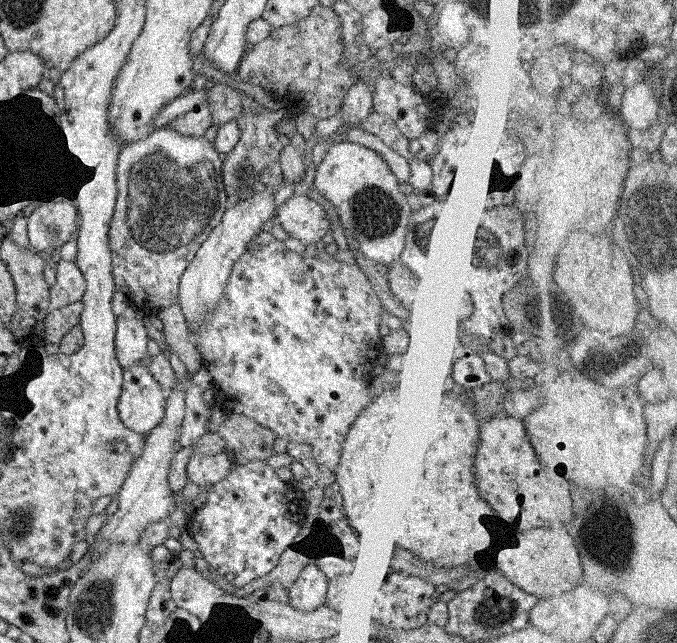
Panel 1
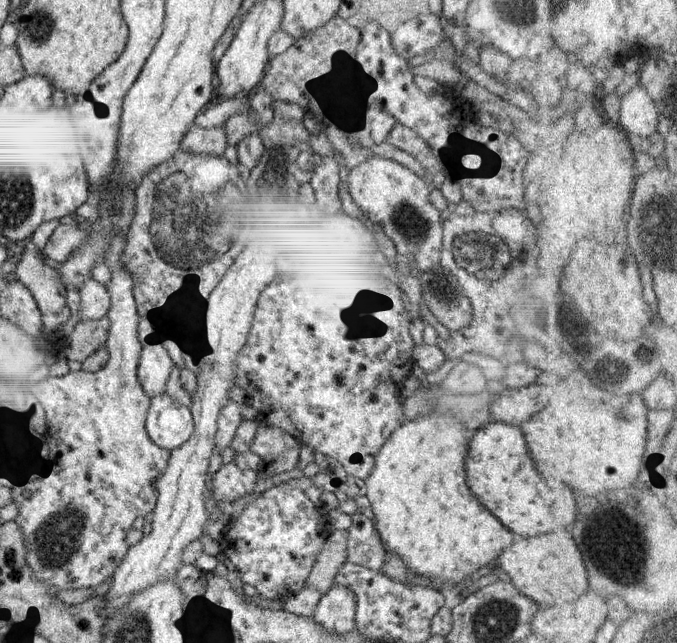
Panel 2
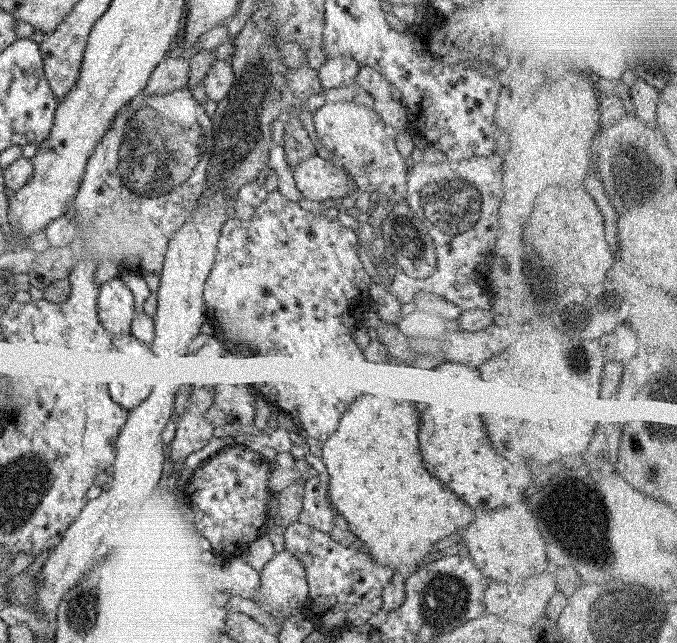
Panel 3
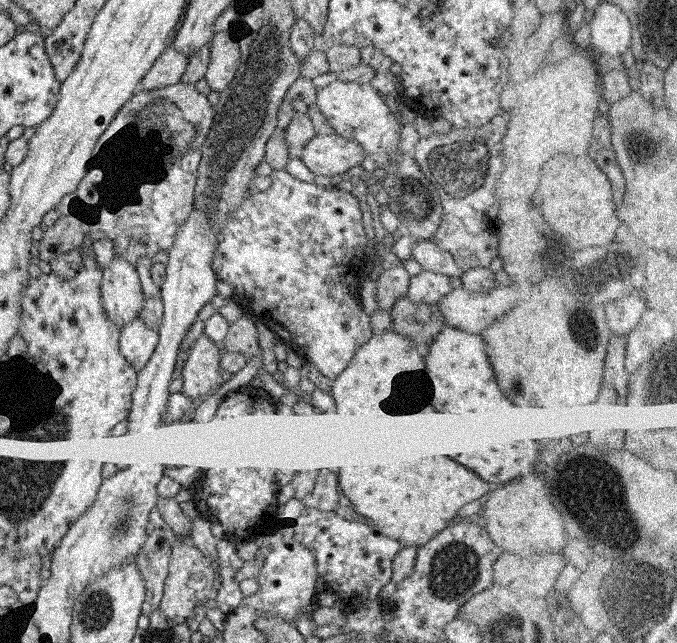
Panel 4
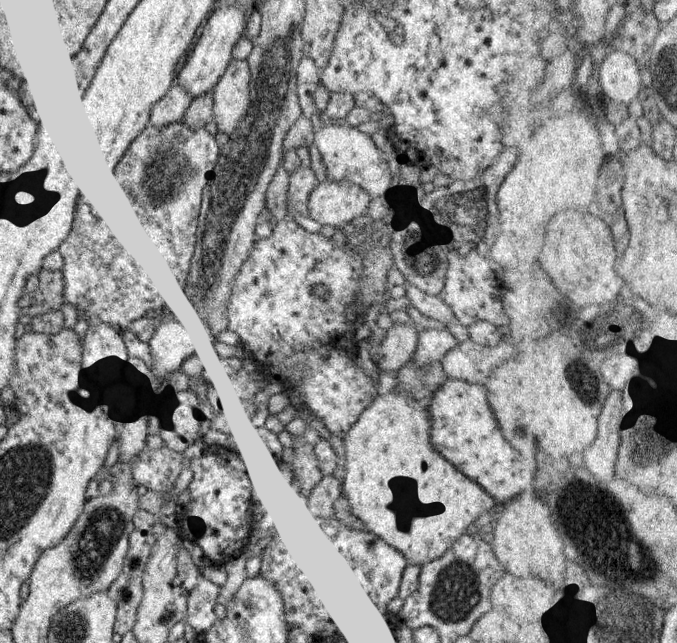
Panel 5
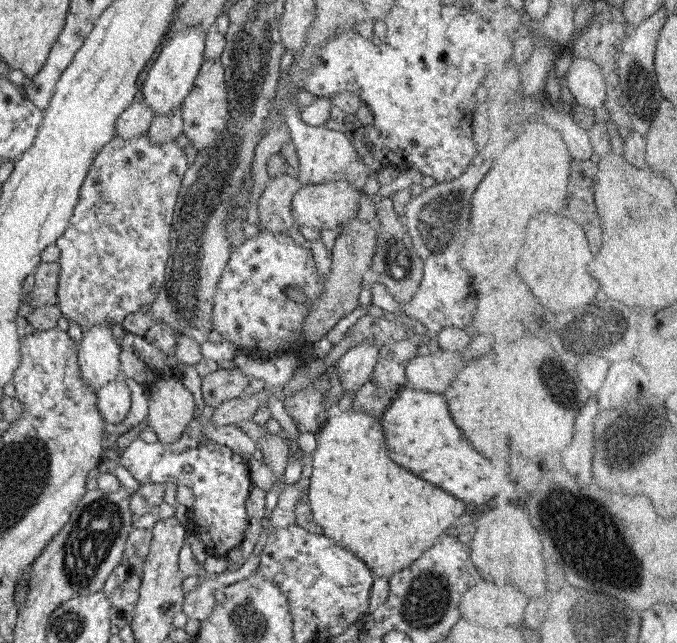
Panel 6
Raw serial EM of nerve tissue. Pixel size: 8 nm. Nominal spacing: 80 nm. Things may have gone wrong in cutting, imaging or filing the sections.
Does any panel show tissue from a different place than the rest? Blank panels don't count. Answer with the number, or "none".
none

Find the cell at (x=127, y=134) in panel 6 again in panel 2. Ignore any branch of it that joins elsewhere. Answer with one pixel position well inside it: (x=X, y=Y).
(x=205, y=142)

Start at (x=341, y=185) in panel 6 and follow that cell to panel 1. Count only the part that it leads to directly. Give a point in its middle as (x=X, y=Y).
(x=301, y=216)

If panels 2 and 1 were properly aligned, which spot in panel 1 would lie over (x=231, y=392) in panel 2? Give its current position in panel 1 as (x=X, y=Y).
(x=204, y=375)

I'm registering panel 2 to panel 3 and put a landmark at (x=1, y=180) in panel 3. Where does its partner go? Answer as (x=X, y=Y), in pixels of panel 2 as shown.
(x=35, y=249)

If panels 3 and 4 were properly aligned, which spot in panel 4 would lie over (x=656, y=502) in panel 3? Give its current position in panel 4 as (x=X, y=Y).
(x=668, y=477)

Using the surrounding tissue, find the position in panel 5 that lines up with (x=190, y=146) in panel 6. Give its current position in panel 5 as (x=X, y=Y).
(x=218, y=141)

